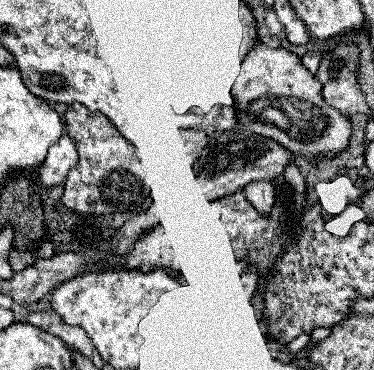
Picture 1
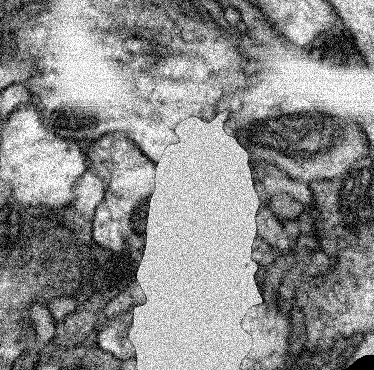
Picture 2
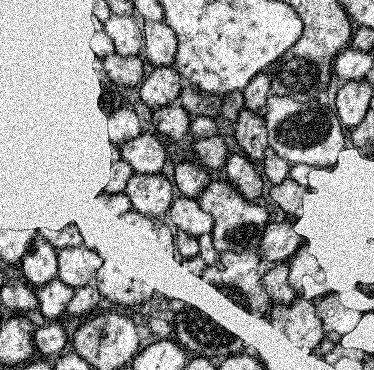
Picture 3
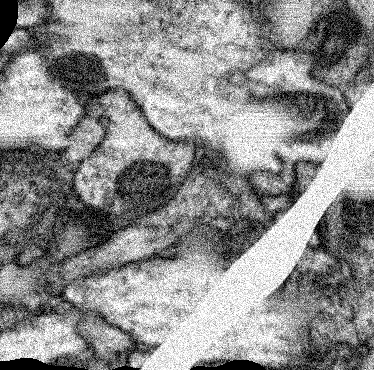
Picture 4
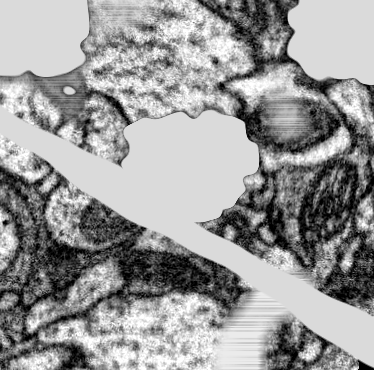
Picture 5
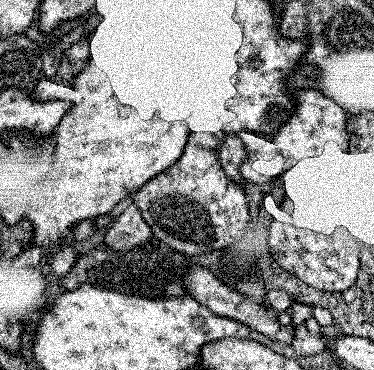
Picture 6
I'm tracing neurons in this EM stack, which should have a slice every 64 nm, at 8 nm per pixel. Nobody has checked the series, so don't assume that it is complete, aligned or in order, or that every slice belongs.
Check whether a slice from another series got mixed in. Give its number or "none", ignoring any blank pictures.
3

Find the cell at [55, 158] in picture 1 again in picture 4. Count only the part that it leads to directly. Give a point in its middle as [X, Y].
[88, 136]

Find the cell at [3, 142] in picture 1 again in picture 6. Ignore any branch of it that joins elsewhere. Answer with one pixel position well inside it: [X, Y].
[313, 144]

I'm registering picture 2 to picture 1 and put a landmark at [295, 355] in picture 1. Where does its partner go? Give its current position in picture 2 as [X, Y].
[331, 366]

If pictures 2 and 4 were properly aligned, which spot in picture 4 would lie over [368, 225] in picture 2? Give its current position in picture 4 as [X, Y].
[370, 228]

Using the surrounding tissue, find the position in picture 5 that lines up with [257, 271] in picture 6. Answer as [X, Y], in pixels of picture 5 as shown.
[35, 272]

